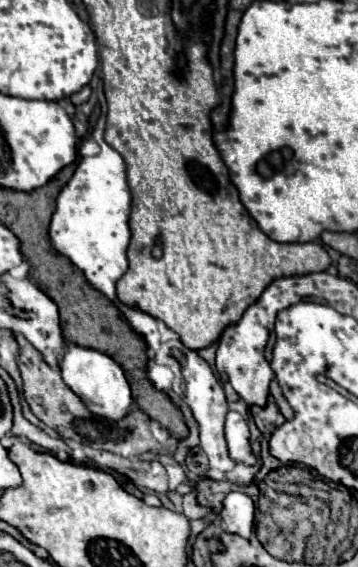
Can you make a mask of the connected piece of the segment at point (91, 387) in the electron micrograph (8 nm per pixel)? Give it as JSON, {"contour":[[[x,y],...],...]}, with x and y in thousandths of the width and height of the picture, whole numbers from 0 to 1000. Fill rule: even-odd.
{"contour":[[[190,607],[190,617],[168,638],[168,653],[173,653],[173,667],[190,677],[190,684],[229,702],[229,709],[251,720],[257,730],[307,737],[307,741],[335,741],[363,723],[363,713],[369,713],[363,677],[341,649],[318,635],[307,635],[307,628],[274,617],[257,617],[257,614]]]}

